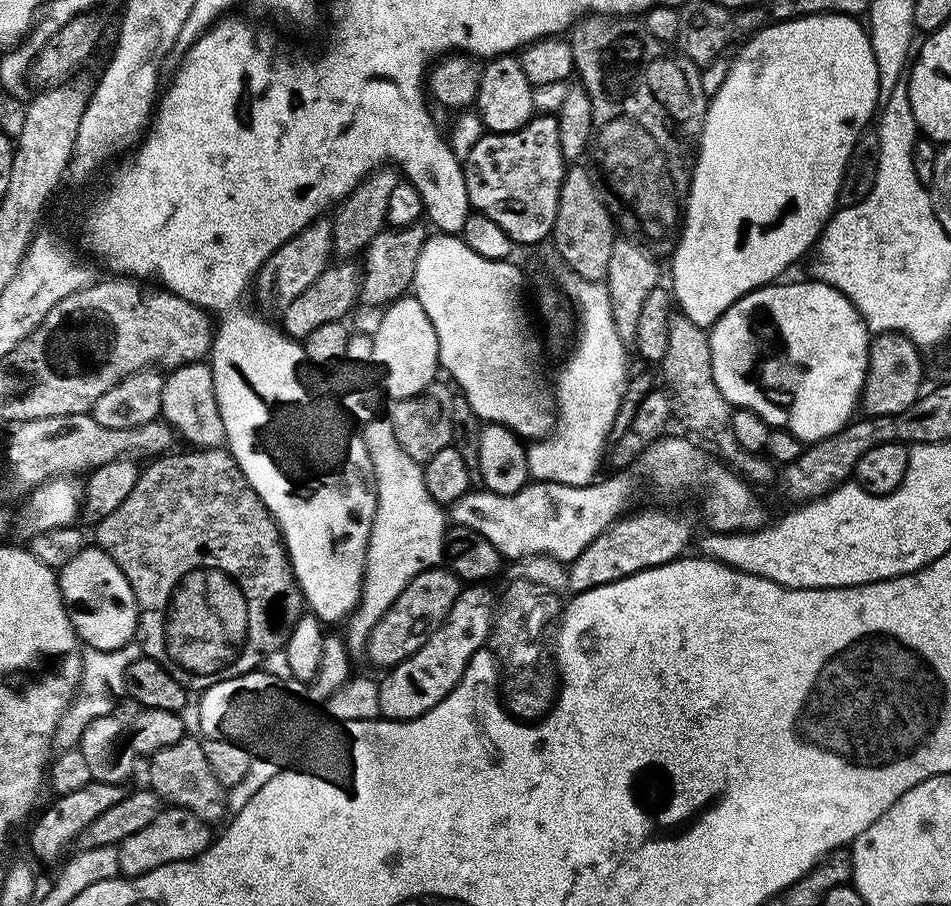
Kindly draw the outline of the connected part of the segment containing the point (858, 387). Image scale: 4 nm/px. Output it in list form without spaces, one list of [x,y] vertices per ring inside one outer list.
[[[815,278],[800,280],[797,284],[780,283],[784,282],[765,284],[763,288],[747,292],[745,296],[734,301],[712,325],[708,332],[708,341],[710,342],[710,362],[714,370],[714,382],[718,382],[718,390],[722,390],[722,398],[726,398],[728,404],[733,408],[754,410],[754,414],[761,416],[769,428],[784,428],[805,442],[825,440],[827,436],[832,436],[838,430],[845,428],[853,419],[854,413],[852,411],[857,411],[868,373],[870,333],[863,318],[858,314],[858,310],[854,310],[852,303],[834,285],[825,284],[824,281]]]

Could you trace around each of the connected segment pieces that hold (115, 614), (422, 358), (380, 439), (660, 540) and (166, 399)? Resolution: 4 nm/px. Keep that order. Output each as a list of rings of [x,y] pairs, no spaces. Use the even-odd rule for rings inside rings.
[[[85,546],[64,568],[59,569],[60,593],[77,636],[88,648],[118,650],[136,636],[136,599],[126,574],[98,546]]]
[[[405,294],[398,300],[392,301],[382,311],[381,322],[378,325],[377,332],[372,337],[372,360],[374,361],[375,367],[378,369],[379,375],[382,377],[382,387],[389,397],[393,401],[405,400],[410,398],[414,394],[418,394],[422,390],[426,390],[434,381],[437,379],[436,372],[441,371],[440,359],[438,358],[438,334],[434,334],[434,326],[430,322],[430,318],[426,318],[426,310],[422,310],[422,302],[418,302],[415,295]]]
[[[377,418],[363,425],[362,435],[364,445],[370,454],[372,469],[376,475],[376,513],[374,522],[370,526],[370,538],[366,546],[366,562],[364,563],[364,581],[360,591],[360,600],[356,604],[356,611],[348,617],[342,628],[344,643],[348,645],[349,653],[353,657],[365,655],[370,632],[394,606],[398,594],[418,578],[428,568],[435,568],[444,560],[444,533],[446,531],[446,512],[441,505],[430,498],[430,490],[426,490],[426,478],[421,461],[410,458],[402,446],[398,446],[398,437],[394,434],[394,426],[391,419]]]
[[[644,508],[637,516],[625,515],[615,520],[605,532],[598,534],[578,558],[567,565],[568,588],[573,593],[585,592],[610,582],[618,582],[642,570],[657,568],[685,555],[684,547],[692,536],[692,528],[684,516],[671,516],[664,508]]]
[[[207,363],[184,364],[181,368],[171,369],[164,377],[162,386],[162,410],[160,415],[163,423],[171,426],[173,433],[184,440],[189,440],[196,450],[218,448],[225,443],[224,427],[218,410],[216,390],[218,380],[212,377]]]

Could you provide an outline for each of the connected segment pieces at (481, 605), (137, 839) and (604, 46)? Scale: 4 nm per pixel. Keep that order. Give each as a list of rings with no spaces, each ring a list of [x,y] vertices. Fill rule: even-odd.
[[[464,586],[461,587],[454,606],[450,606],[450,614],[446,614],[446,622],[410,658],[406,658],[400,664],[387,669],[383,673],[384,680],[379,681],[380,693],[380,716],[385,720],[413,720],[422,714],[426,714],[462,678],[470,658],[479,648],[489,643],[492,634],[492,621],[494,619],[494,608],[492,604],[492,592],[488,586]]]
[[[175,806],[161,807],[158,818],[149,822],[142,830],[130,834],[118,846],[118,866],[125,877],[141,876],[150,870],[158,870],[158,866],[173,864],[179,860],[195,860],[207,850],[214,839],[209,821],[198,818],[198,814],[190,814],[190,810]]]
[[[589,14],[577,19],[570,29],[570,43],[574,50],[575,75],[578,77],[579,87],[584,88],[586,94],[590,96],[590,106],[594,110],[594,126],[592,127],[592,143],[590,145],[592,164],[590,163],[590,168],[596,177],[600,197],[603,198],[608,213],[612,215],[613,221],[625,237],[635,240],[637,244],[643,244],[653,253],[671,253],[676,247],[682,227],[682,201],[685,199],[688,185],[692,182],[694,149],[697,147],[700,131],[704,129],[704,116],[708,112],[710,103],[709,97],[705,96],[702,90],[700,68],[681,58],[669,45],[658,42],[658,38],[654,38],[654,34],[647,32],[641,21],[632,16]]]

